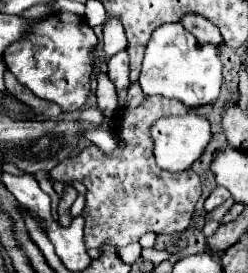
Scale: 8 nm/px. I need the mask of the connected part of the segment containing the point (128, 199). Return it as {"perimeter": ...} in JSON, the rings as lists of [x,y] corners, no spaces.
{"perimeter":[[[160,95],[146,96],[137,109],[117,109],[113,115],[115,131],[121,131],[125,147],[117,147],[111,155],[105,155],[99,147],[91,145],[77,157],[69,157],[57,165],[51,175],[55,181],[71,183],[81,181],[87,187],[85,193],[85,247],[123,247],[137,241],[143,233],[179,233],[191,223],[195,203],[201,197],[201,183],[195,171],[169,173],[157,167],[151,143],[151,125],[165,115],[183,115],[187,109],[176,99]]]}

